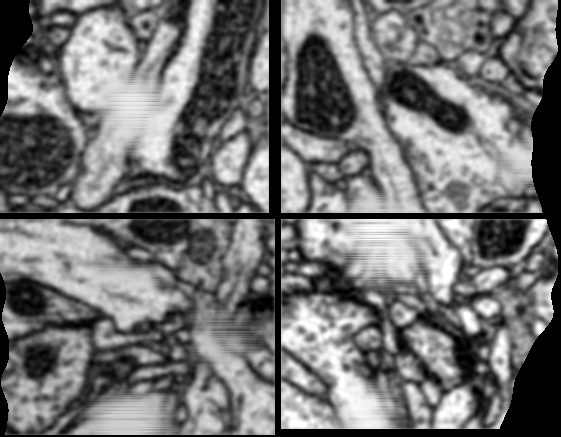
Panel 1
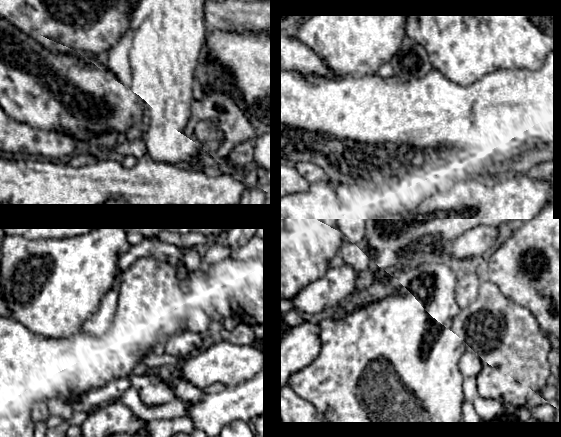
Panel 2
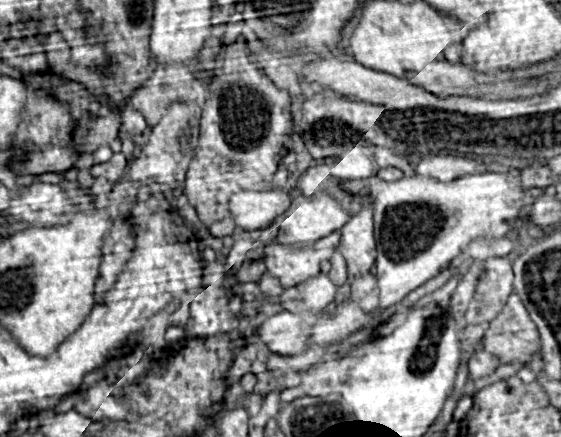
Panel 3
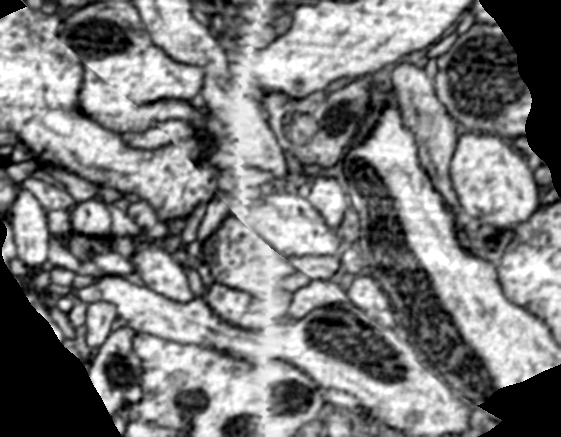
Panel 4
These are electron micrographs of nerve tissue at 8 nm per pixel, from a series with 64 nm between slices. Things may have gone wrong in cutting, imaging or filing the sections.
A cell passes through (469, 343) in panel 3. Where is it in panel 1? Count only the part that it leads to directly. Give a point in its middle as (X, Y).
(425, 53)

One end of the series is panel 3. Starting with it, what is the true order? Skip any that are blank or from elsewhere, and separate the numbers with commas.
3, 1, 4, 2

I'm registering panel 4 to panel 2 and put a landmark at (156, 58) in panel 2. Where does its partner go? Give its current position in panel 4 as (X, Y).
(335, 41)

